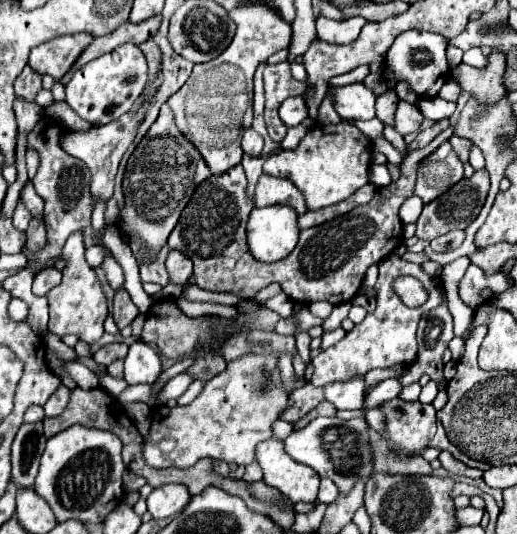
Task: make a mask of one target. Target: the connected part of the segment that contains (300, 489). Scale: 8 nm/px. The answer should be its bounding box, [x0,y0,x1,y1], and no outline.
[257,440,319,502]

